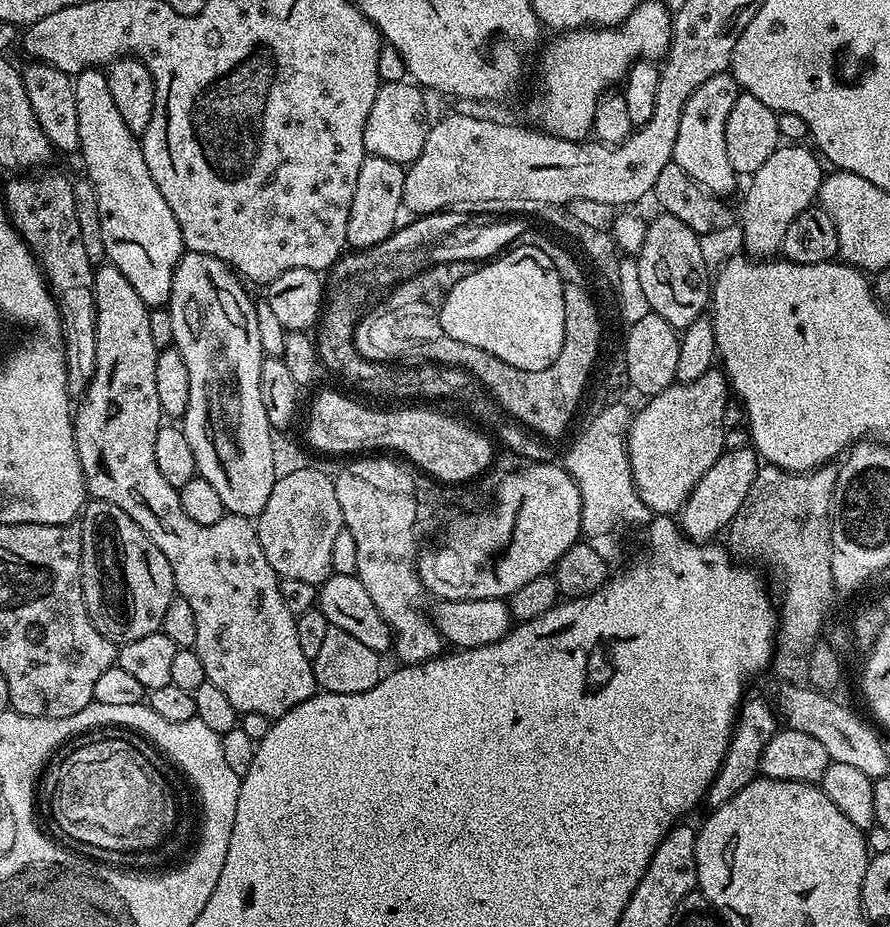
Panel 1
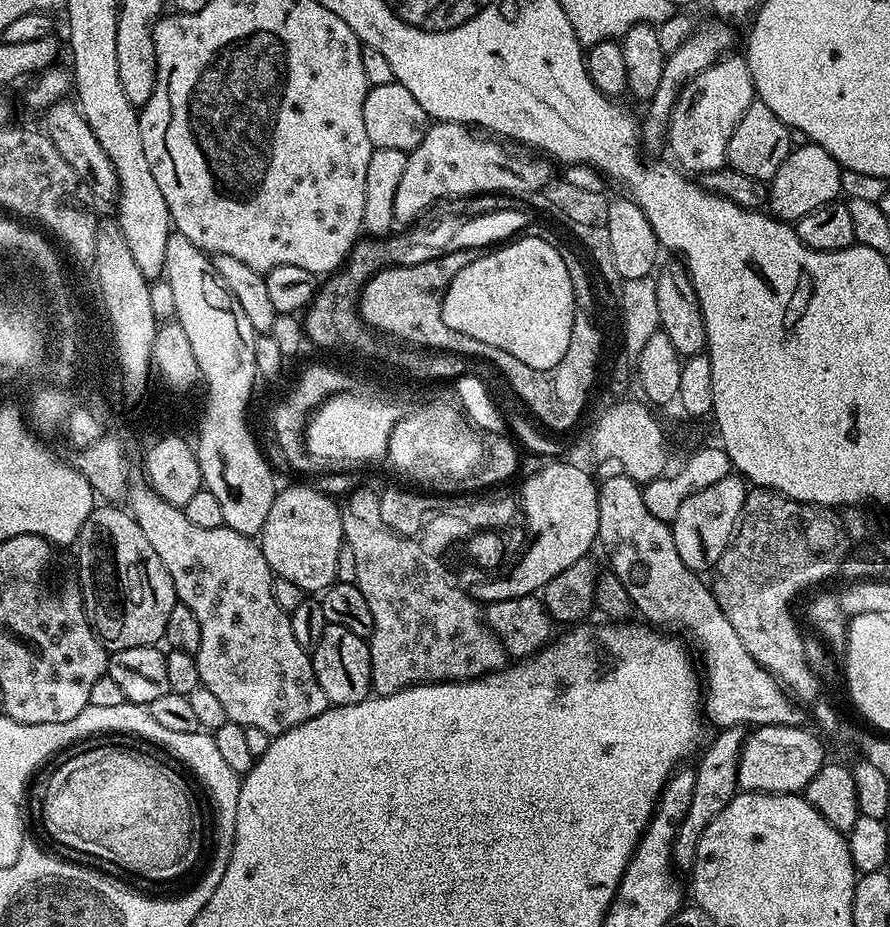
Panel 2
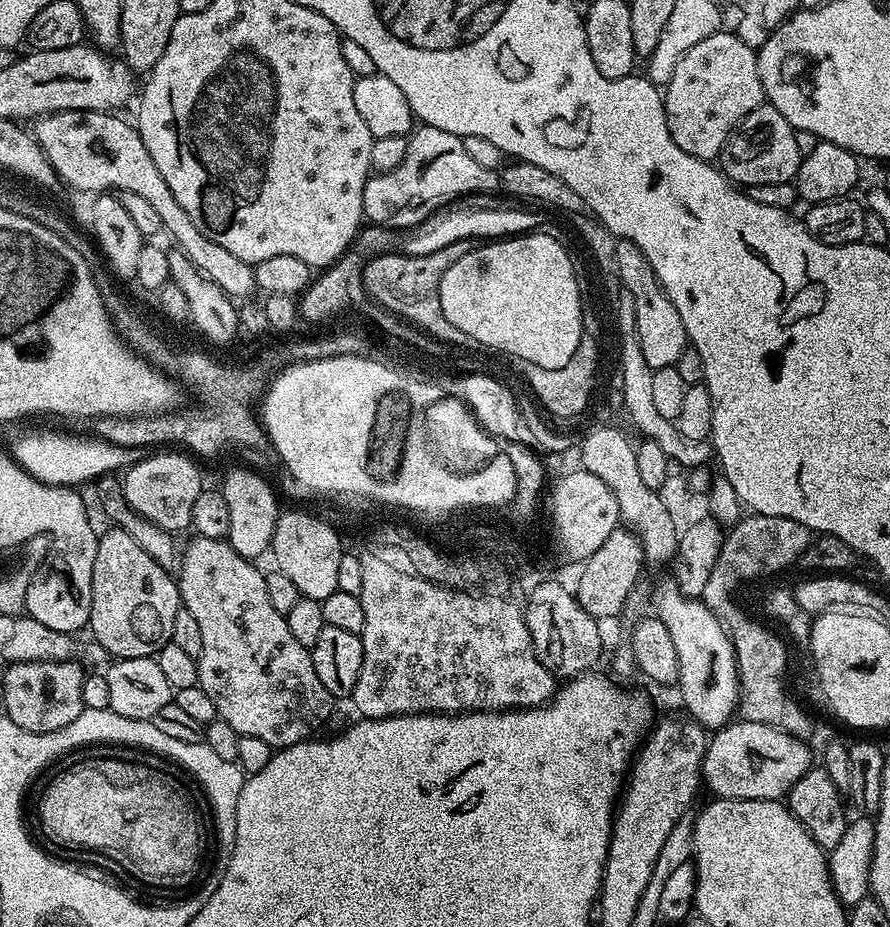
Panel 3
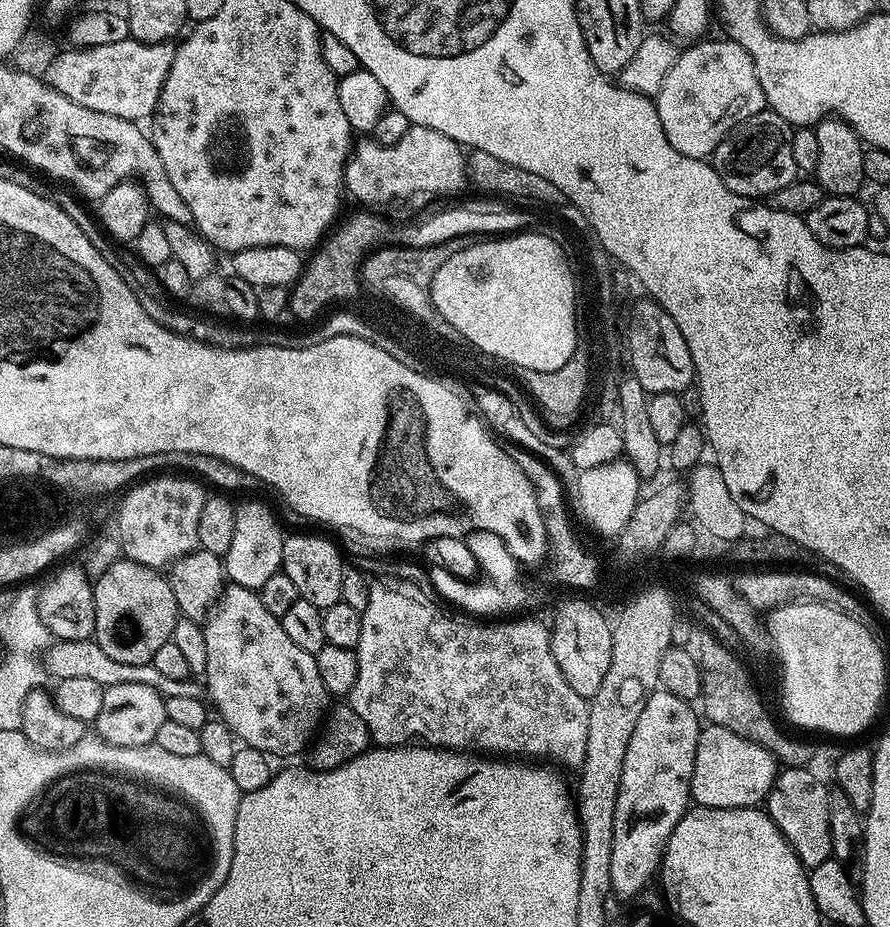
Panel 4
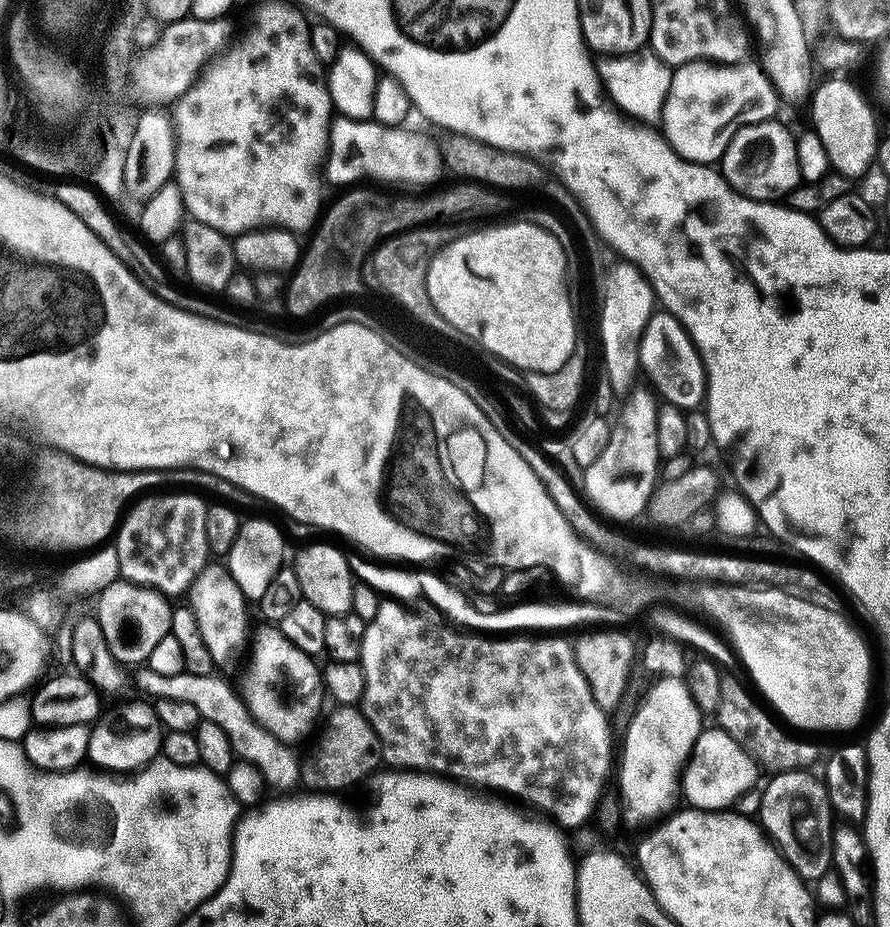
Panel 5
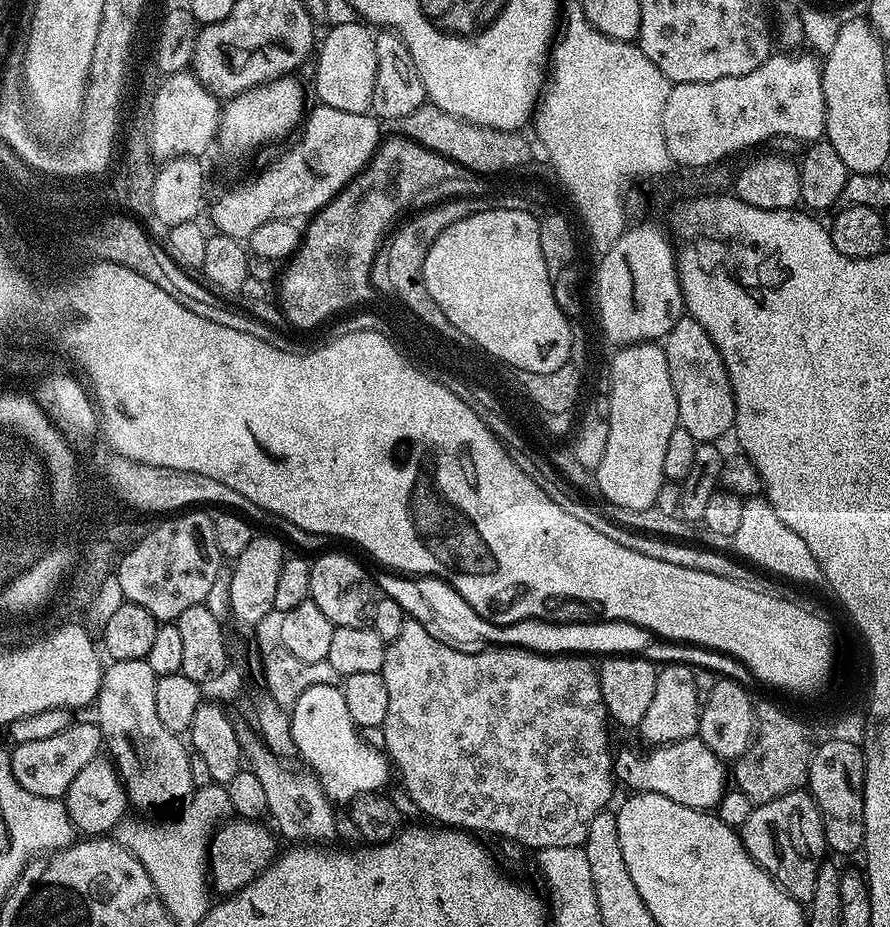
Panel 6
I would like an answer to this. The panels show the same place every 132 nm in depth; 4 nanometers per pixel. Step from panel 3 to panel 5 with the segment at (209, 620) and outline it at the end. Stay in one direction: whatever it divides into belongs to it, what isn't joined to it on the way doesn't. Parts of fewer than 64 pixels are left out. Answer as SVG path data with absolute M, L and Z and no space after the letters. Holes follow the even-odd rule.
M268 626L265 632L260 632L251 637L250 655L247 657L248 669L244 672L244 688L242 687L242 697L245 706L249 708L250 714L258 723L267 726L270 734L278 738L286 745L296 746L299 740L304 740L312 732L312 727L316 724L316 719L321 719L320 707L326 701L324 690L324 677L321 665L311 656L307 656L286 634L280 632L279 627ZM292 716L293 724L276 724L279 720L288 720Z

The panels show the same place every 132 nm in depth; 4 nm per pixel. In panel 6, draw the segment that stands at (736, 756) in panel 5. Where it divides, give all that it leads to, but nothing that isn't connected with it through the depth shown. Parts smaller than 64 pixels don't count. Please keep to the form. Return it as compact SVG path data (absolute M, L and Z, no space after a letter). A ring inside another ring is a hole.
M699 738L675 740L672 744L662 744L651 749L649 756L639 756L632 748L624 748L615 753L614 776L633 793L657 792L682 806L701 810L717 807L726 793L724 786L725 761L717 757L710 747Z

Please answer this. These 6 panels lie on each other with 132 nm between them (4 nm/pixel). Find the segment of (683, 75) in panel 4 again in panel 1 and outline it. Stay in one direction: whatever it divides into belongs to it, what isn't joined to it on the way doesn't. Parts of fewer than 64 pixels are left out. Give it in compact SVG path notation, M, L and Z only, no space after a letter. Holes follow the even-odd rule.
M730 74L702 82L682 110L682 120L678 122L678 142L674 142L674 163L682 166L682 170L686 170L686 174L690 174L690 178L697 180L707 192L721 198L734 191L738 181L734 166L730 166L726 158L726 118L737 95L737 82Z

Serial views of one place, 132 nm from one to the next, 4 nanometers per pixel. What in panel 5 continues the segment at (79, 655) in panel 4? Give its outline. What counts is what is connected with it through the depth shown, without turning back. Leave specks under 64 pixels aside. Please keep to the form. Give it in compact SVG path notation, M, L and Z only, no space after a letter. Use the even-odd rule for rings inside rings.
M147 666L141 667L136 676L136 684L145 692L148 698L175 698L182 702L193 703L197 707L201 719L214 722L227 734L233 755L250 762L263 774L267 787L288 788L299 783L301 763L296 758L291 745L286 745L280 739L274 738L268 728L257 722L245 706L243 697L224 680L213 675L190 675L182 671L178 675L154 674Z

